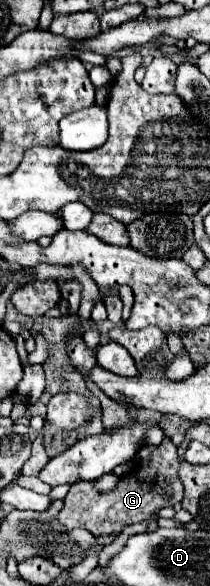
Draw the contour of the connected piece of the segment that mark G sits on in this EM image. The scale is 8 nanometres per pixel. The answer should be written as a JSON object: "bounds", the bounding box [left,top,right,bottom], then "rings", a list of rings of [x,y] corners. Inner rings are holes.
{"bounds":[58,435,184,537],"rings":[[[164,435],[164,441],[154,449],[150,459],[146,463],[140,463],[128,475],[120,477],[118,485],[112,491],[100,493],[98,489],[94,489],[92,481],[74,483],[64,499],[64,507],[58,515],[58,519],[60,519],[60,523],[64,523],[70,529],[80,525],[96,537],[120,533],[126,525],[134,525],[134,523],[142,523],[142,521],[150,521],[148,531],[152,531],[158,527],[158,511],[162,507],[174,507],[176,503],[182,501],[184,489],[178,479],[180,461],[182,459],[176,453],[176,445],[170,441],[168,435]],[[166,483],[170,483],[170,491],[172,491],[170,497],[164,495]]]}

